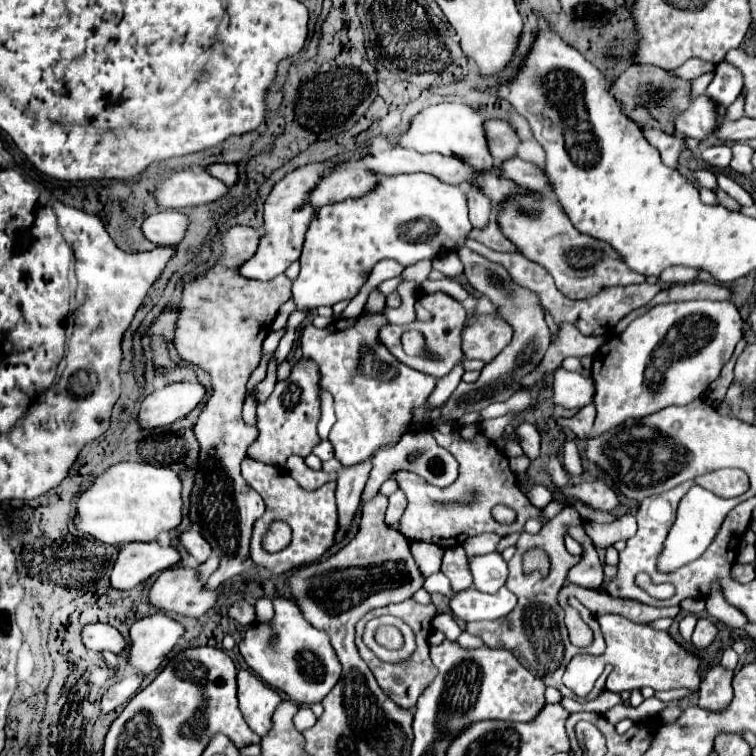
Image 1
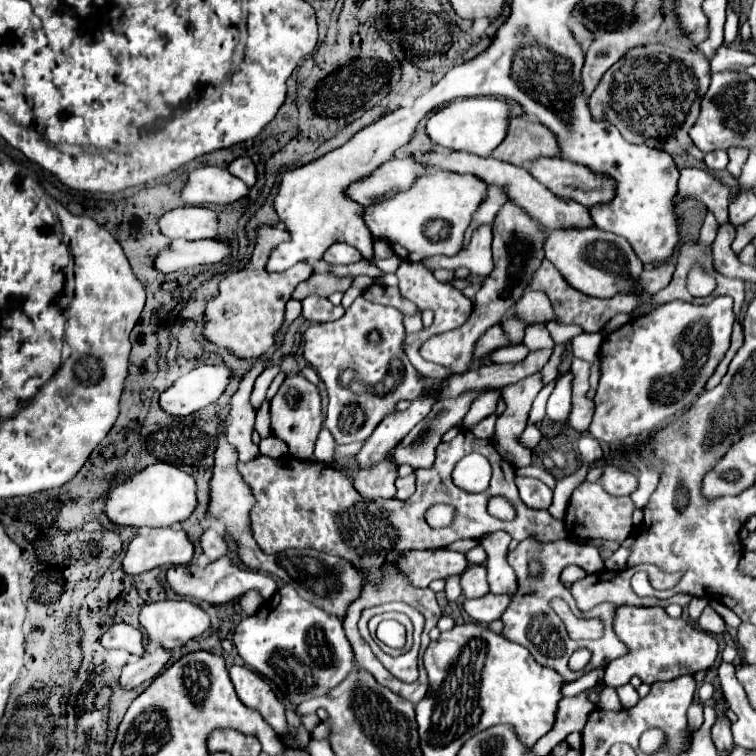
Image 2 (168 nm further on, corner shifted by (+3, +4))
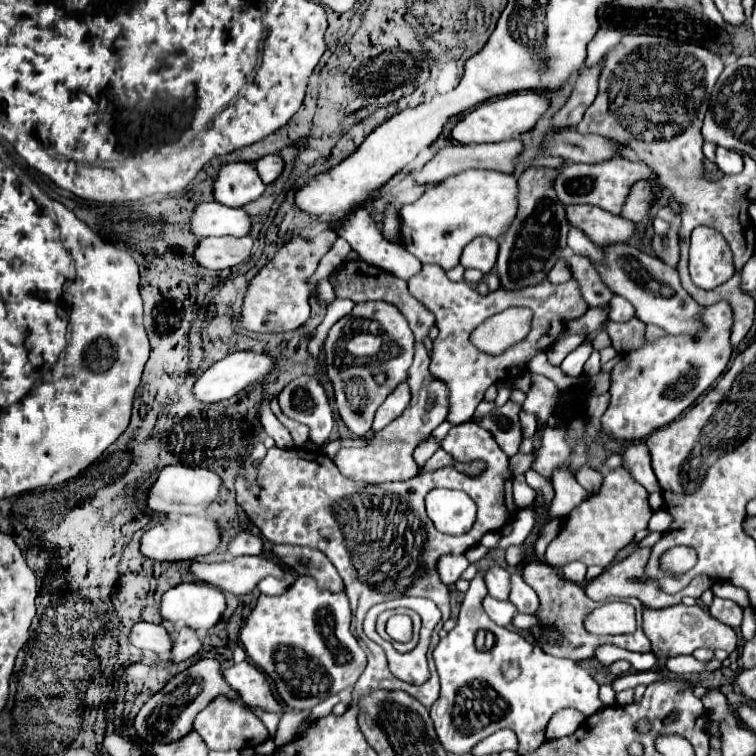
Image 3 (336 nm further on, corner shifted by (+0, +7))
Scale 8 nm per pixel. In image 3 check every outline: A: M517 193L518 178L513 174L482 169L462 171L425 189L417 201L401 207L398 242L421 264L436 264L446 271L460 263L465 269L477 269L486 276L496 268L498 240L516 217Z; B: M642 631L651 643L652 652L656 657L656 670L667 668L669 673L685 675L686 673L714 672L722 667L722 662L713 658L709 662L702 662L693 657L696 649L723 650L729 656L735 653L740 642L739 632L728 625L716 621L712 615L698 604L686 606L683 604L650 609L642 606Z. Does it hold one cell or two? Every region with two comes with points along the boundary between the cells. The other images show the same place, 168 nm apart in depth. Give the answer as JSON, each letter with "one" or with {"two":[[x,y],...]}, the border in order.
{"A":{"two":[[497,240],[486,235],[476,236],[462,250],[459,257],[460,262]]},"B":{"two":[[692,656],[679,655],[669,658],[664,663],[665,667]]}}

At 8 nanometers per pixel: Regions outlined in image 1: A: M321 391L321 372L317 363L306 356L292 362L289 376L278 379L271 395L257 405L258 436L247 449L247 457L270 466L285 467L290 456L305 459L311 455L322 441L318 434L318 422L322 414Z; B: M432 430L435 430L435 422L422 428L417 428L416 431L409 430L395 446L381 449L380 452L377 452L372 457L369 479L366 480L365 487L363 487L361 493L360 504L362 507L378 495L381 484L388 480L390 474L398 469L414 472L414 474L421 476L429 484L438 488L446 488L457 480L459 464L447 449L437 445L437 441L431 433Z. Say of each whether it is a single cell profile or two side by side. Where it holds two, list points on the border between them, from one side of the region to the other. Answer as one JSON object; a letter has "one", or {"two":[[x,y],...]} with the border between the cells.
{"A":"one","B":"one"}

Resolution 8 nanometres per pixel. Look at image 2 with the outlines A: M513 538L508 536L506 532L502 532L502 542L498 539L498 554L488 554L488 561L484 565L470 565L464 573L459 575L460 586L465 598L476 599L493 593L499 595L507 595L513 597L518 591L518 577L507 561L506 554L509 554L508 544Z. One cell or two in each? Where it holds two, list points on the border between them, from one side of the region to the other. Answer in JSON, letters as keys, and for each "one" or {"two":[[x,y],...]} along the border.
{"A":{"two":[[485,564],[487,584],[491,592]]}}

